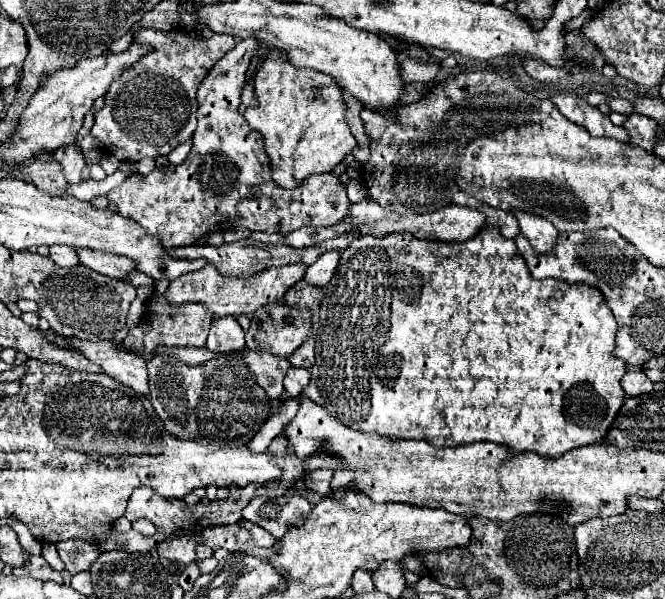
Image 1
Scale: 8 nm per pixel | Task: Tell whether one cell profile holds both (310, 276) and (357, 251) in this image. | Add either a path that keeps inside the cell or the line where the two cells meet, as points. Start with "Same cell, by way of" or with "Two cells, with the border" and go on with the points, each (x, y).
Two cells, with the border (324, 288), (328, 285), (328, 282), (332, 280), (332, 276), (334, 275), (336, 268), (338, 267), (338, 262), (340, 261), (341, 252)

